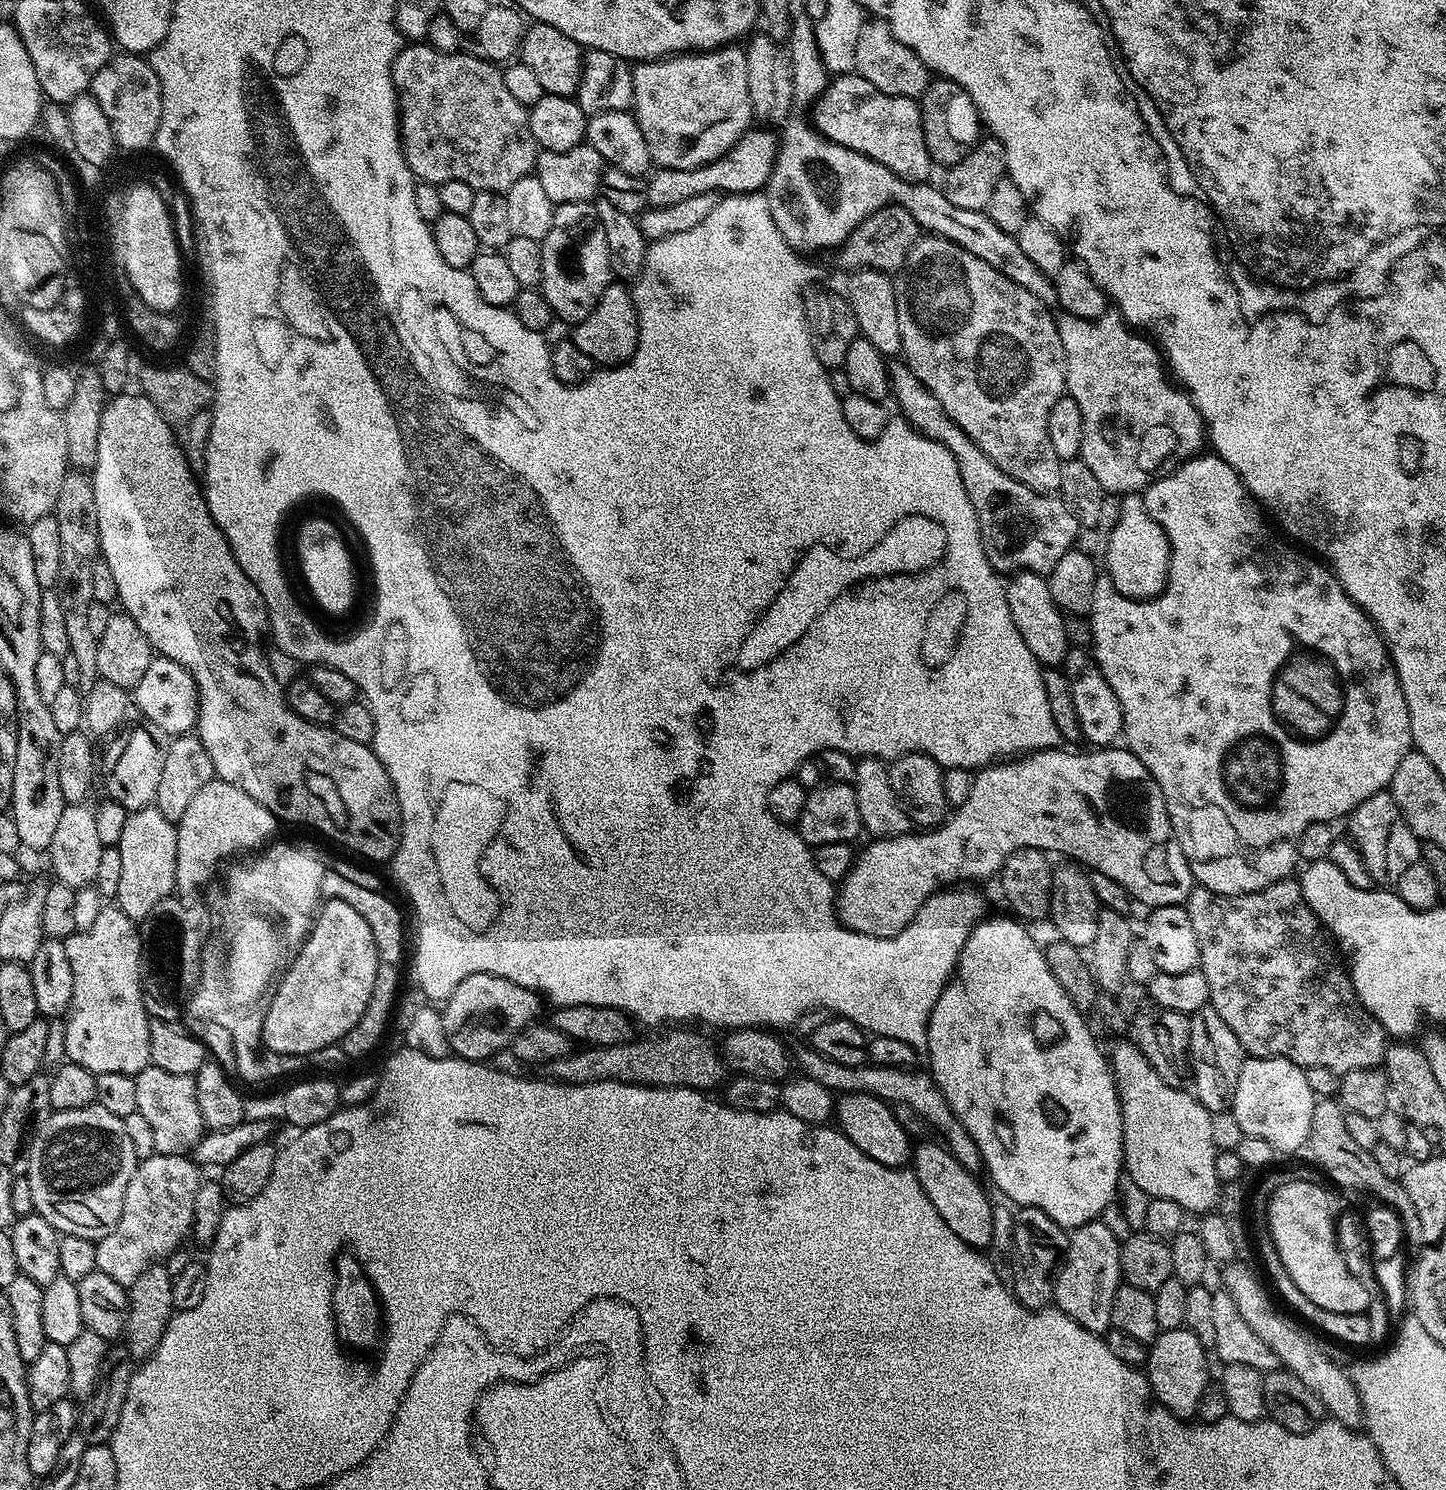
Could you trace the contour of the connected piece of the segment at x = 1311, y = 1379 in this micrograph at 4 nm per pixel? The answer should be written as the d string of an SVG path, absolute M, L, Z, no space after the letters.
M1229 1262L1222 1268L1222 1272L1224 1272L1223 1291L1228 1292L1230 1298L1234 1298L1238 1310L1242 1313L1242 1319L1250 1326L1250 1330L1254 1330L1254 1334L1258 1334L1258 1338L1262 1338L1262 1342L1266 1342L1266 1346L1270 1346L1270 1350L1274 1350L1274 1354L1287 1371L1296 1375L1308 1389L1314 1390L1314 1394L1318 1394L1325 1413L1331 1419L1337 1420L1347 1428L1359 1429L1364 1423L1364 1411L1351 1375L1347 1371L1343 1372L1304 1333L1305 1325L1299 1319L1293 1318L1287 1311L1284 1313L1276 1309L1277 1301L1274 1299L1273 1293L1266 1287L1265 1281L1259 1275L1256 1277L1244 1264L1247 1263Z

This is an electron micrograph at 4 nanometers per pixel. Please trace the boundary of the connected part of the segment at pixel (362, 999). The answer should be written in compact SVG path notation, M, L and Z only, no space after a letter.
M325 899L306 935L308 937L305 938L300 953L293 958L288 973L286 968L279 977L262 1026L263 1044L270 1050L286 1055L308 1056L311 1052L339 1045L343 1035L362 1018L378 972L374 935L369 926L366 926L366 921L347 902Z

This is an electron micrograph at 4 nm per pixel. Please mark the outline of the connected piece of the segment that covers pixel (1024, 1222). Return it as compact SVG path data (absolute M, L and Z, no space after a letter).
M1037 1208L1015 1209L1014 1238L1012 1239L1012 1278L1010 1291L1019 1304L1026 1309L1047 1308L1056 1294L1056 1273L1068 1247L1069 1233L1058 1222L1054 1222L1045 1212Z

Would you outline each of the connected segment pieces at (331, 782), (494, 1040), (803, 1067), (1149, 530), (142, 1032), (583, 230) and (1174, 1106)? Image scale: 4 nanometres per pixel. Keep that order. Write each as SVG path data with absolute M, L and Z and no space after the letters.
M116 394L104 406L102 426L98 434L96 466L91 469L90 479L98 514L100 551L106 566L110 566L110 571L114 573L114 583L118 586L119 607L127 612L130 618L134 618L134 622L138 622L138 630L146 634L146 638L159 655L178 662L178 666L182 666L190 674L190 678L194 678L200 695L194 732L200 737L202 746L206 746L206 754L210 754L215 779L230 782L230 786L238 786L238 790L246 790L246 794L250 794L254 802L262 802L266 810L273 812L277 821L289 820L292 824L309 824L310 827L317 828L322 835L345 844L350 851L357 852L368 860L391 861L396 854L396 847L400 845L400 803L384 763L378 759L369 745L350 742L350 738L342 738L342 734L338 734L335 727L311 724L298 718L298 714L290 710L288 699L284 697L284 688L276 681L276 676L272 673L267 658L264 657L263 640L266 640L268 612L264 609L262 594L258 586L254 586L254 582L246 578L242 566L238 566L222 530L218 530L210 514L201 485L198 483L197 473L190 470L184 451L180 449L177 433L172 432L175 432L173 425L167 424L154 406L154 402L147 400L142 394Z
M489 972L470 974L470 978L462 978L458 986L452 992L447 993L448 1000L442 1007L440 1027L444 1029L444 1036L448 1039L448 1047L459 1059L471 1060L473 1062L491 1061L495 1052L500 1052L511 1045L513 1038L518 1035L527 1024L533 1023L540 1012L542 1000L537 993L529 988L518 986L501 976L495 976Z
M807 1043L804 1044L798 1045L796 1049L793 1047L790 1052L795 1067L797 1064L800 1067L797 1069L803 1075L814 1078L814 1082L826 1086L826 1090L830 1090L833 1094L868 1092L880 1100L887 1100L891 1105L898 1103L910 1105L924 1119L925 1125L929 1129L936 1128L937 1134L935 1133L935 1135L939 1137L945 1148L952 1151L954 1158L958 1158L958 1162L962 1162L962 1166L967 1172L976 1174L981 1171L980 1151L974 1142L974 1138L970 1138L966 1126L962 1126L962 1122L958 1122L954 1110L950 1110L950 1102L946 1102L942 1090L927 1071L916 1072L917 1070L912 1068L891 1068L890 1066L868 1062L851 1068L834 1062L834 1058L826 1058L815 1048Z
M1125 493L1116 508L1111 530L1106 534L1104 570L1110 574L1114 588L1132 600L1148 600L1164 591L1168 583L1170 554L1169 539L1158 522L1146 510L1141 493Z
M106 906L90 930L76 932L63 942L70 958L70 970L74 970L74 998L64 1020L67 1059L78 1066L86 1066L86 1070L91 1072L117 1072L135 1076L150 1062L150 1017L144 999L142 945L137 921L126 918L126 914L122 914L118 907Z
M572 220L569 224L557 222L548 231L546 238L540 241L542 278L539 291L544 293L546 302L552 307L553 317L564 320L569 326L579 324L592 313L602 290L606 290L606 286L614 280L610 270L610 250L606 246L606 234L602 234L599 224L588 220Z
M1131 1039L1118 1041L1112 1052L1110 1048L1110 1063L1122 1114L1123 1171L1138 1182L1151 1199L1170 1198L1170 1202L1178 1202L1178 1206L1182 1206L1188 1214L1211 1213L1220 1203L1222 1187L1218 1170L1214 1170L1218 1149L1214 1146L1214 1138L1210 1138L1212 1113L1201 1106L1191 1091L1167 1084Z

